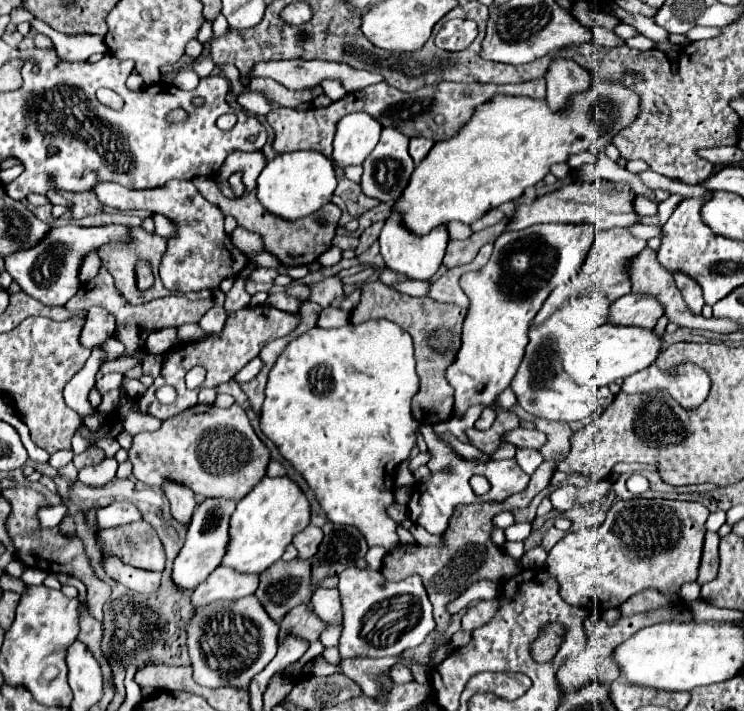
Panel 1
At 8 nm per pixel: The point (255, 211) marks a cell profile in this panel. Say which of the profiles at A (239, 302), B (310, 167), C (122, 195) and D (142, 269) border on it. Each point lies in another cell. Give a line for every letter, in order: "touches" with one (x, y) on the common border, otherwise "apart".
A: apart
B: touches (282, 217)
C: touches (205, 197)
D: apart

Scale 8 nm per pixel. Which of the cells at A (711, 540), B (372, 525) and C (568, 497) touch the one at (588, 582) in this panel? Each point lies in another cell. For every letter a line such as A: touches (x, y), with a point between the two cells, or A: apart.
A: touches (701, 555)
B: apart
C: apart

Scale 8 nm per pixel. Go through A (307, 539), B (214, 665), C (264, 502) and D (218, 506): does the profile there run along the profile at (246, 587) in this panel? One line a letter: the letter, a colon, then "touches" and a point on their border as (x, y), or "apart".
A: apart
B: touches (223, 600)
C: touches (238, 571)
D: touches (207, 577)

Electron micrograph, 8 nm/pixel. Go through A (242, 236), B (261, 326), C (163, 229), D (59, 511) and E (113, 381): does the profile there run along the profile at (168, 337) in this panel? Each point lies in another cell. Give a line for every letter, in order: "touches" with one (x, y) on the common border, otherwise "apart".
A: apart
B: touches (170, 349)
C: apart
D: apart
E: apart

